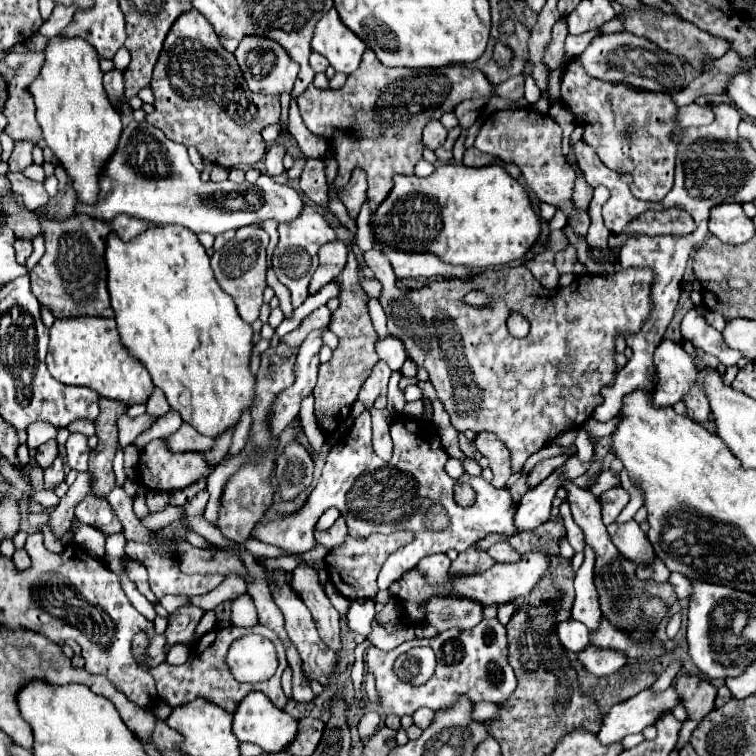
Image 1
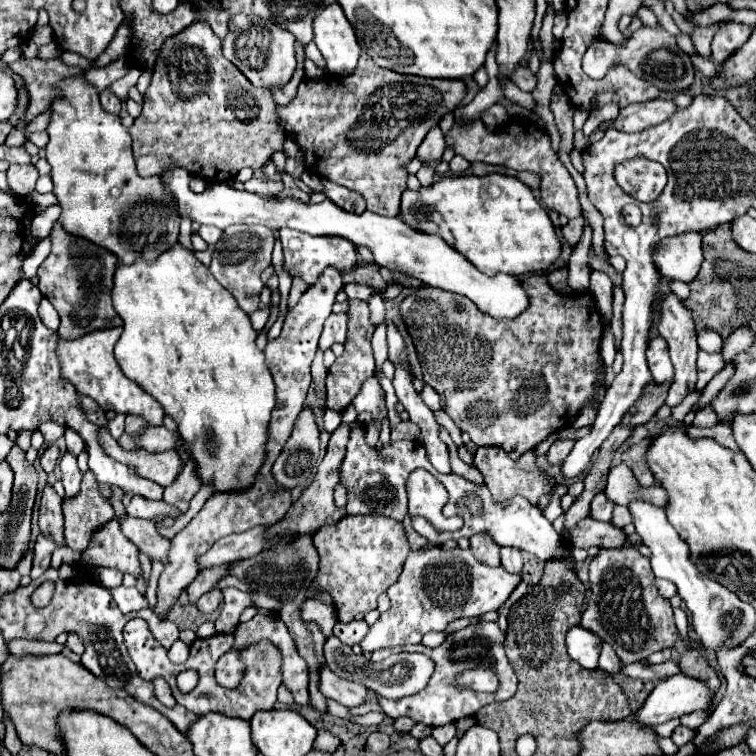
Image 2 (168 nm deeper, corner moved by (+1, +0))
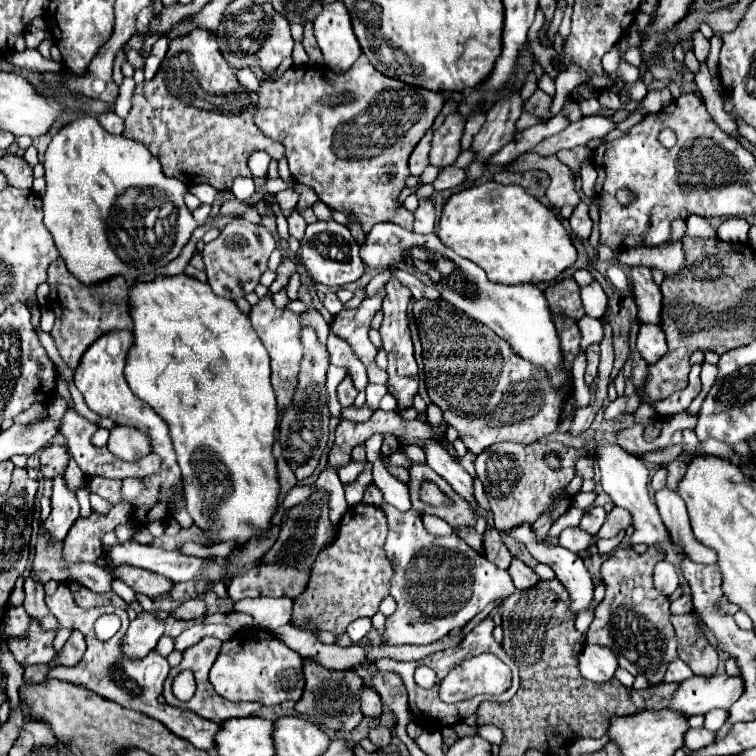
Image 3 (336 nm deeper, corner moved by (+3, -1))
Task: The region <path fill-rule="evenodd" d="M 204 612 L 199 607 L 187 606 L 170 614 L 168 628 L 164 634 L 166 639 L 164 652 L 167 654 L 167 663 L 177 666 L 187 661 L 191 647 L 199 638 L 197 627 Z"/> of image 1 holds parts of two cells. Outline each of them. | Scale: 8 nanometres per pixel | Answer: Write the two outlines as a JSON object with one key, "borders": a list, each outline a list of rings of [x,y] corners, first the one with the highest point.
{"borders":[[[[195,606],[177,609],[168,617],[168,628],[165,630],[165,654],[169,653],[175,645],[183,644],[191,649],[198,640],[197,627],[202,620],[204,610]]],[[[183,644],[175,645],[167,653],[166,662],[172,666],[182,665],[187,661],[190,649],[183,646]]]]}

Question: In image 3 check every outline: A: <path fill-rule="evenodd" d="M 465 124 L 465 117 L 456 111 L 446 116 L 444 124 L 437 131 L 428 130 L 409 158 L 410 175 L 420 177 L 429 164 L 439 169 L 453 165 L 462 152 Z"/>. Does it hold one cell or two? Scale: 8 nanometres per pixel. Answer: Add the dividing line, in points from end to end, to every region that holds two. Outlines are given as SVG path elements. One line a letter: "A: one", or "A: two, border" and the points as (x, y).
A: two, border (434, 131), (428, 153), (428, 161), (430, 163)

